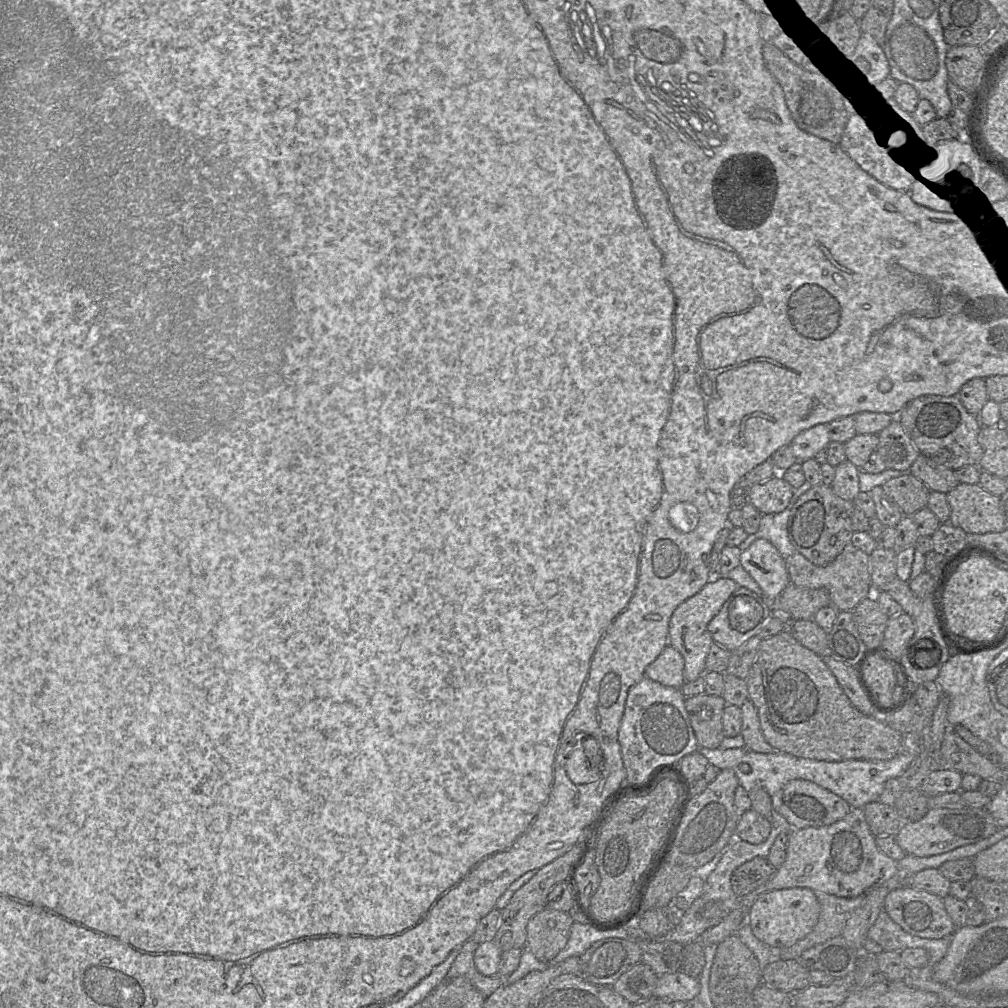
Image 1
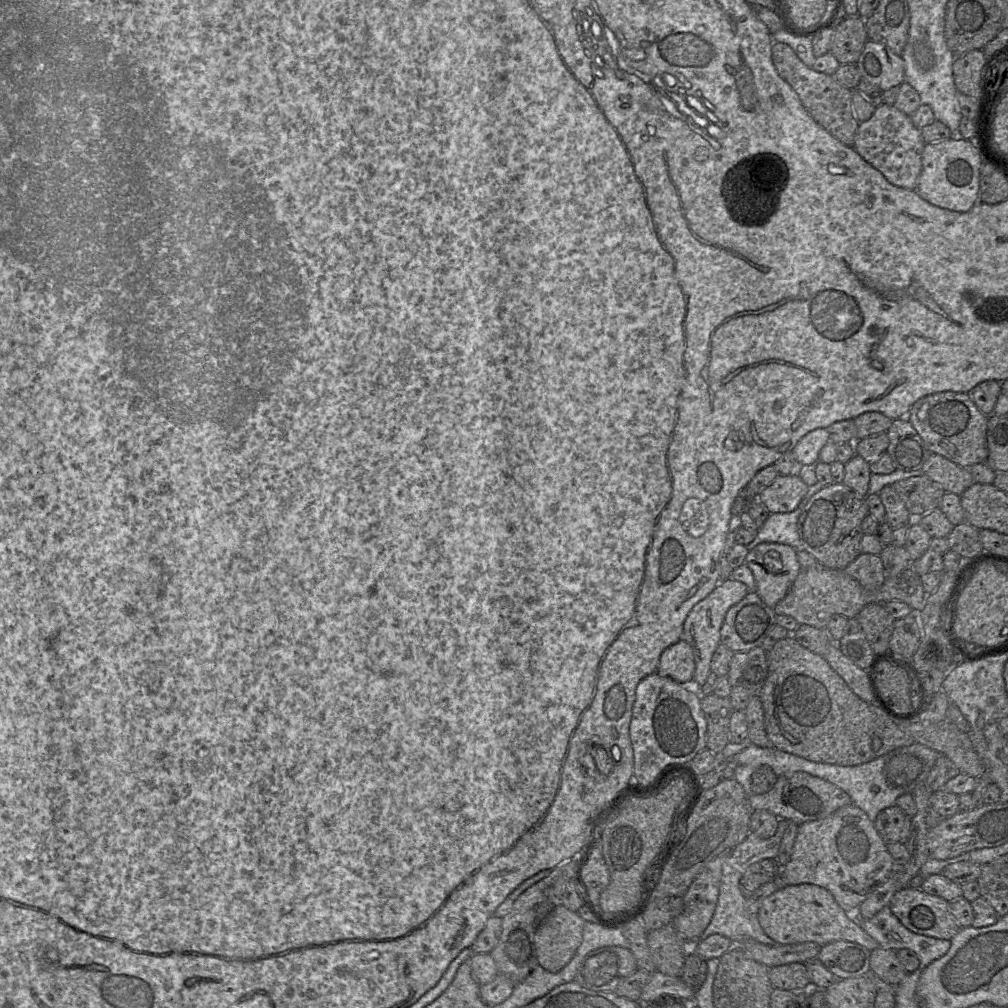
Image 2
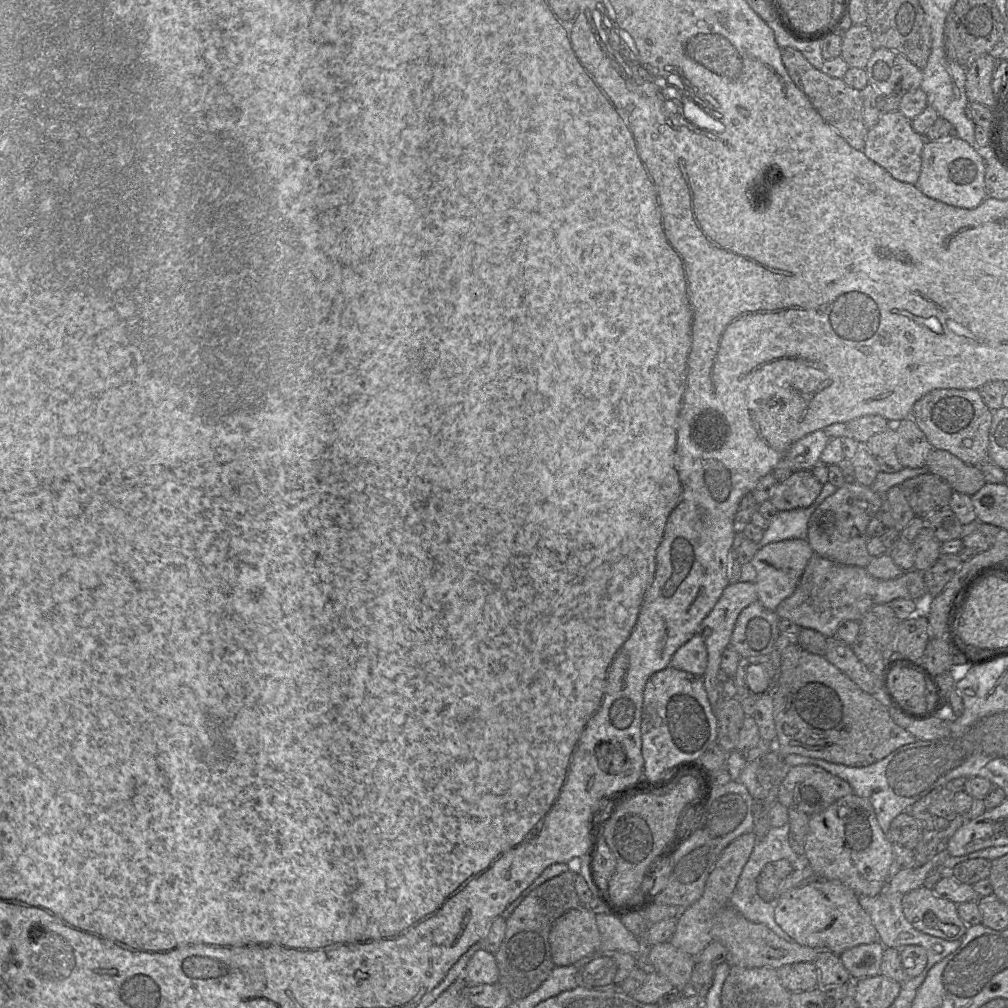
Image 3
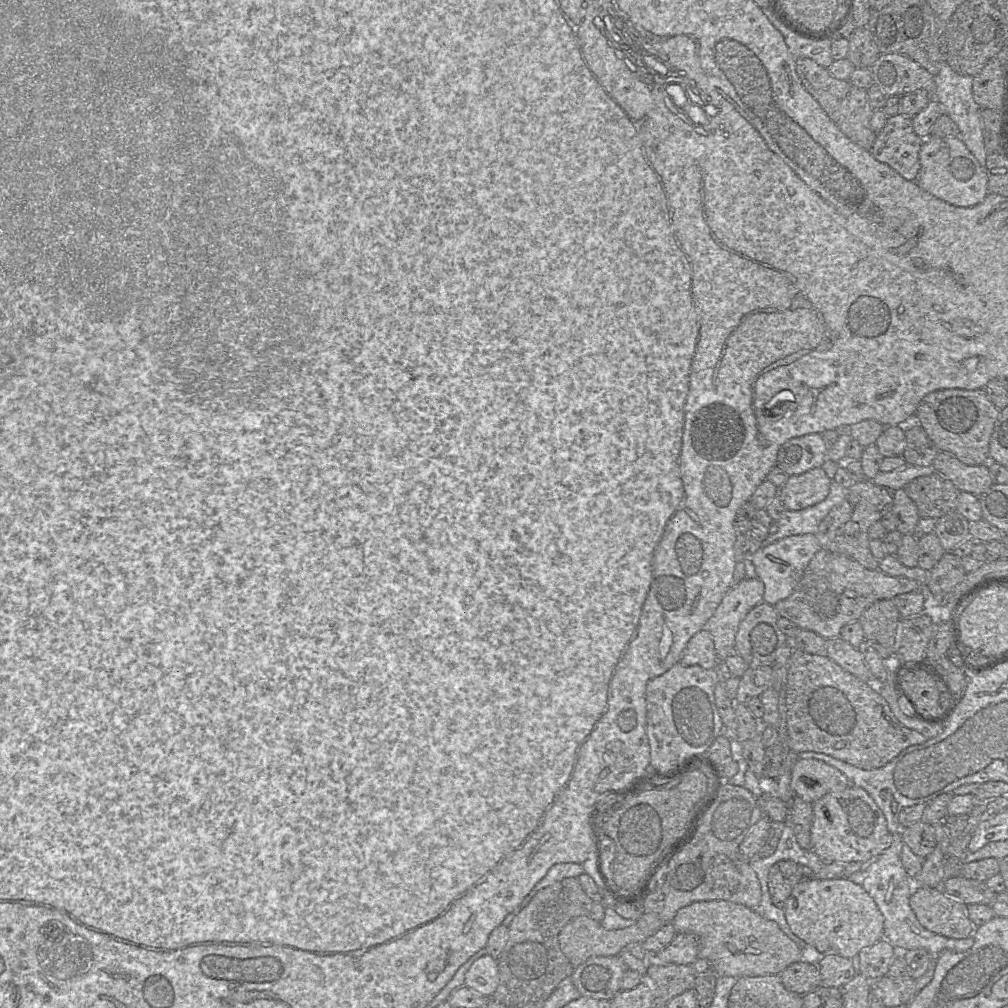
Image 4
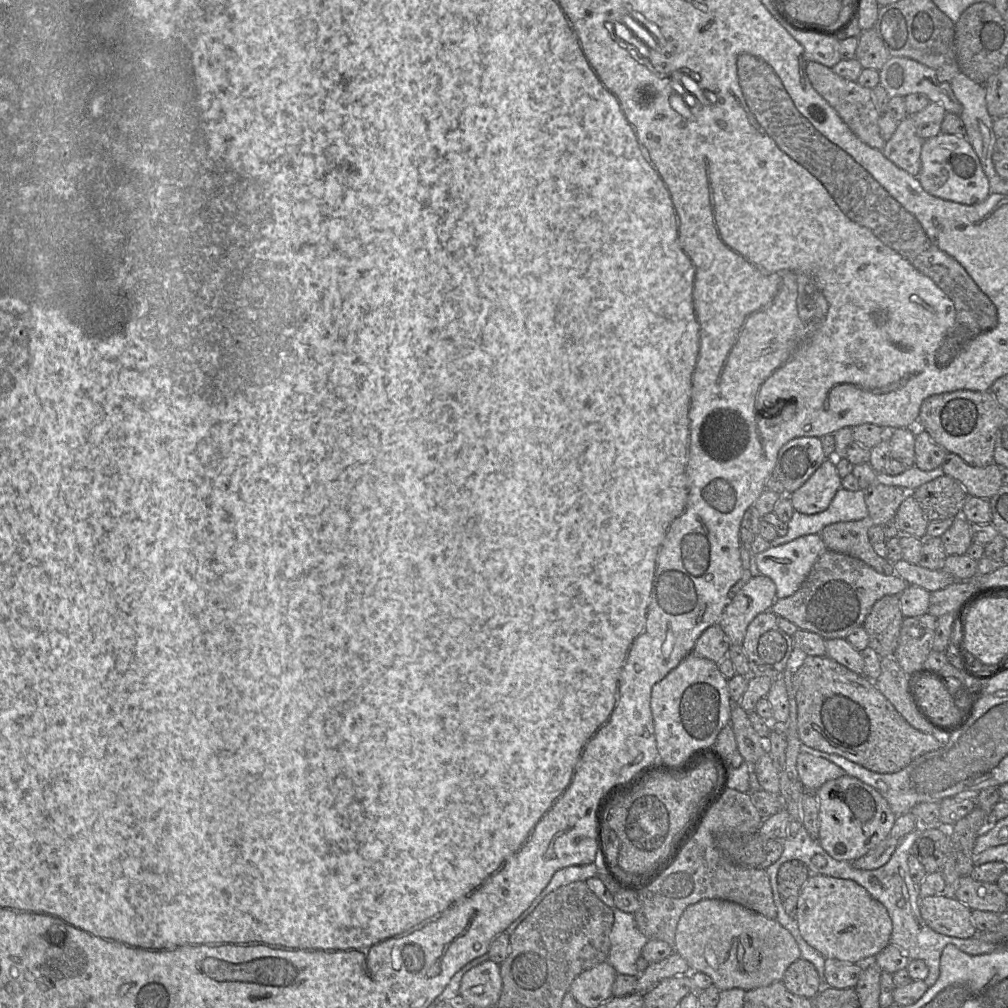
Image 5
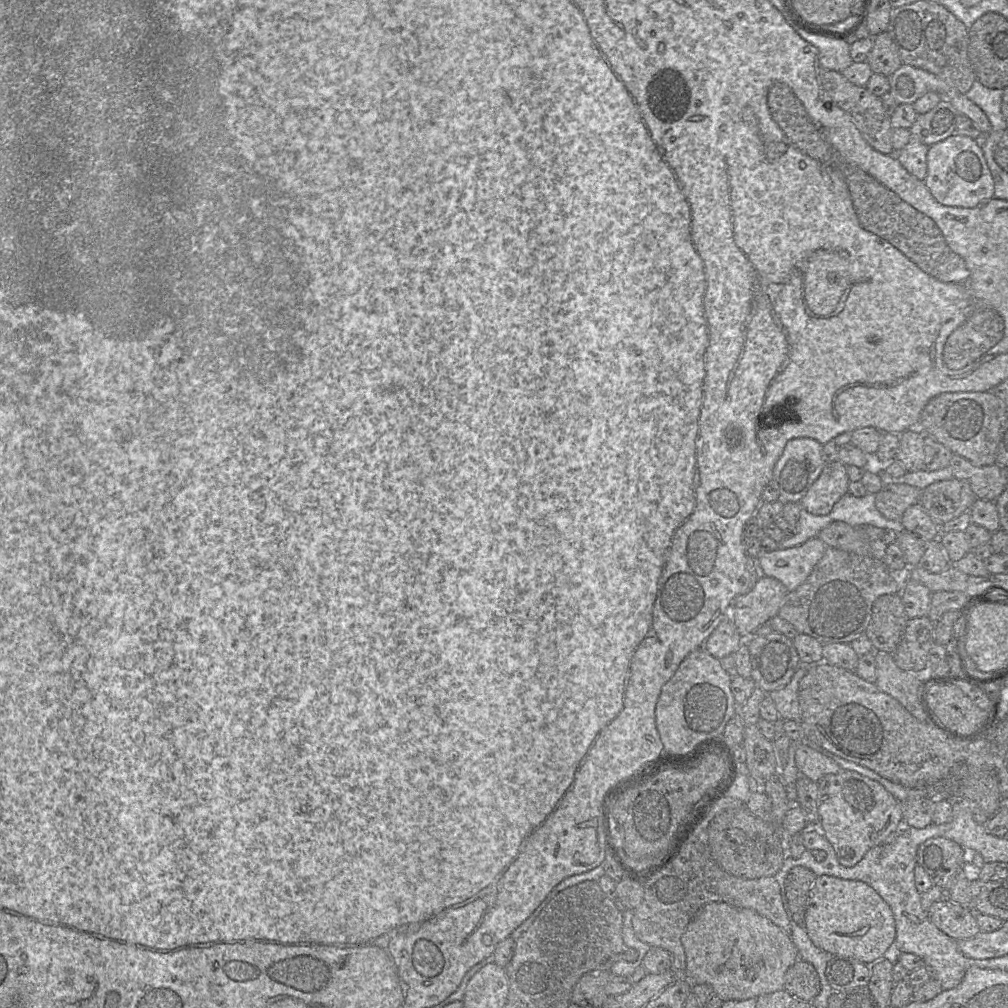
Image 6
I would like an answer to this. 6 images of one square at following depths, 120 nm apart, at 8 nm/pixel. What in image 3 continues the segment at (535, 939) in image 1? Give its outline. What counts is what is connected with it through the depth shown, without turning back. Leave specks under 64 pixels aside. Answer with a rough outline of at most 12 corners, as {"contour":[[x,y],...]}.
{"contour":[[585,906],[553,923],[549,944],[556,966],[597,952],[596,914]]}

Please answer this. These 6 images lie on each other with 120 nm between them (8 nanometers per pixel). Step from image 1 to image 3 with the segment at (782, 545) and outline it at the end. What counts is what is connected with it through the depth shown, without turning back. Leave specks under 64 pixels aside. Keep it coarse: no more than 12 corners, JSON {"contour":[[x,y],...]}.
{"contour":[[830,482],[804,508],[777,511],[756,544],[807,538],[809,517],[836,491]]}

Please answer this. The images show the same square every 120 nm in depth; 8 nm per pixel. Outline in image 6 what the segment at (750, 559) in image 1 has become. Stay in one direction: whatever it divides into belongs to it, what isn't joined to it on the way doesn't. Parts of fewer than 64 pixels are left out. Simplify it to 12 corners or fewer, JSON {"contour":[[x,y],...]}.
{"contour":[[816,536],[763,552],[765,575],[790,592],[808,578],[826,547]]}

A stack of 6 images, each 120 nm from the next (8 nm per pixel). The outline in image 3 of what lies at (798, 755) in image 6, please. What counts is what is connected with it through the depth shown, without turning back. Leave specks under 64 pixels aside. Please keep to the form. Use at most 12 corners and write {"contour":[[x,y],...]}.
{"contour":[[815,765],[789,767],[777,802],[812,816],[852,794]]}

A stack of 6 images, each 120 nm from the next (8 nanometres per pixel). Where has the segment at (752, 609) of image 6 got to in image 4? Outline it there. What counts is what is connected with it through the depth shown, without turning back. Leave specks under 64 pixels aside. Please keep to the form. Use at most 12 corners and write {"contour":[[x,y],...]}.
{"contour":[[760,579],[730,588],[705,623],[718,662],[734,648],[740,622],[763,601]]}

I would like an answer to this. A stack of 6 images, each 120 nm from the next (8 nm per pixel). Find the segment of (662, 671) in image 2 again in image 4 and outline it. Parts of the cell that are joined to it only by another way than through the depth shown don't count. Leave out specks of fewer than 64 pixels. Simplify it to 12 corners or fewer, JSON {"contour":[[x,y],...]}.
{"contour":[[701,629],[688,641],[684,666],[714,669],[718,663],[711,634]]}

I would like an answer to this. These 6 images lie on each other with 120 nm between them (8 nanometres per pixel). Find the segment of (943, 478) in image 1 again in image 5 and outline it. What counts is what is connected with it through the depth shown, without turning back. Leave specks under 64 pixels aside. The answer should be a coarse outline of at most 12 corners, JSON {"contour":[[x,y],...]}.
{"contour":[[955,453],[940,467],[969,496],[990,499],[1004,484],[994,462],[977,467]]}

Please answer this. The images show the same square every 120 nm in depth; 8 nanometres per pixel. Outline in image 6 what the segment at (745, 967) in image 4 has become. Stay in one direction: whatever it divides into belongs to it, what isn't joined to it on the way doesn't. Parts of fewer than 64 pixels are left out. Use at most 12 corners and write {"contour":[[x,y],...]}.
{"contour":[[705,904],[681,943],[686,979],[723,1002],[784,989],[789,934]]}

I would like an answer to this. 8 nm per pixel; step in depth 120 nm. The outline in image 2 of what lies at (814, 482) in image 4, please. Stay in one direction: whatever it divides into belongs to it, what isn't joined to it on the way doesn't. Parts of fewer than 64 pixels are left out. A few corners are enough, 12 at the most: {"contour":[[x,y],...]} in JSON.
{"contour":[[777,475],[757,496],[770,513],[796,509],[808,485]]}

